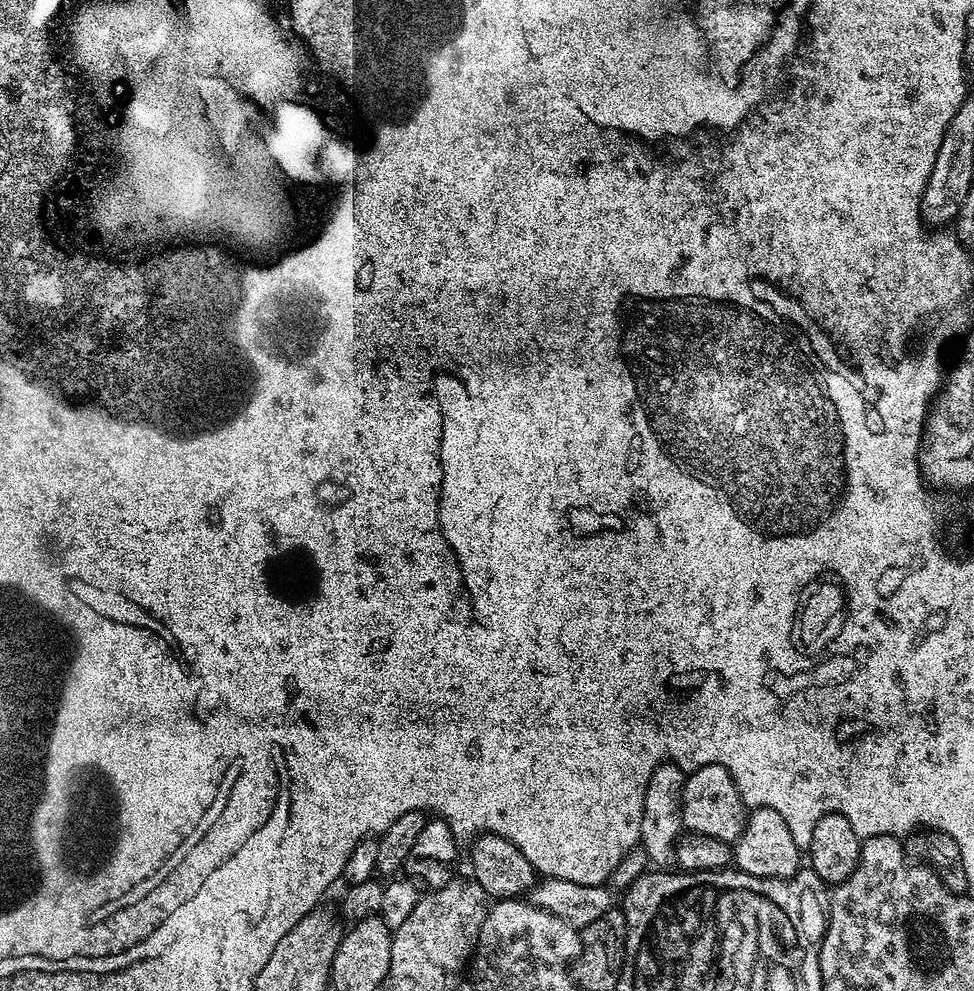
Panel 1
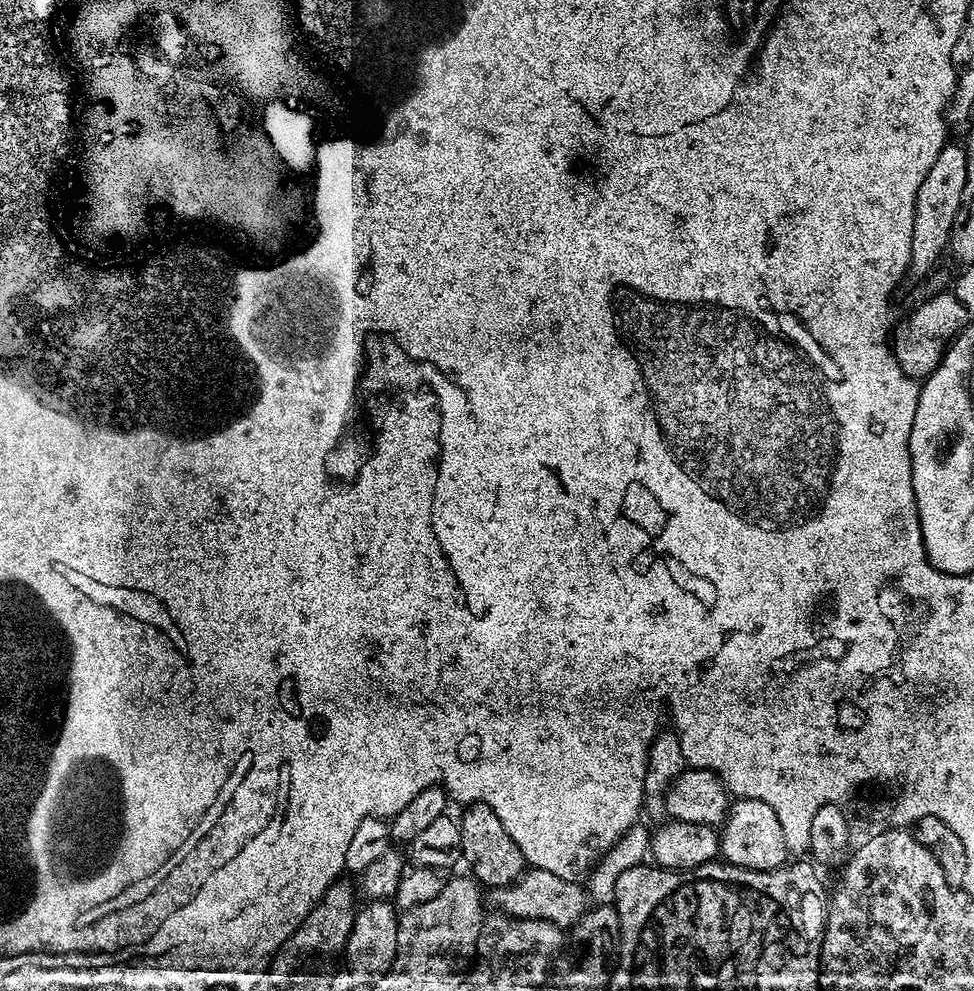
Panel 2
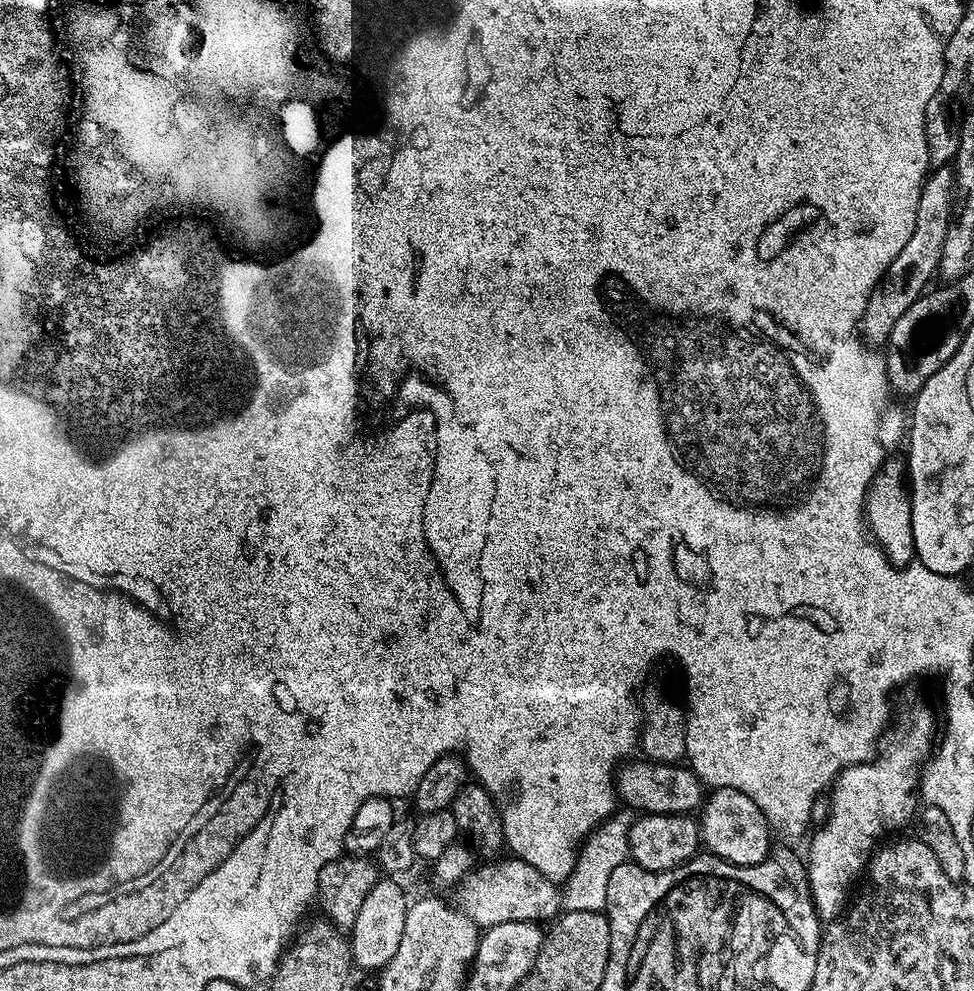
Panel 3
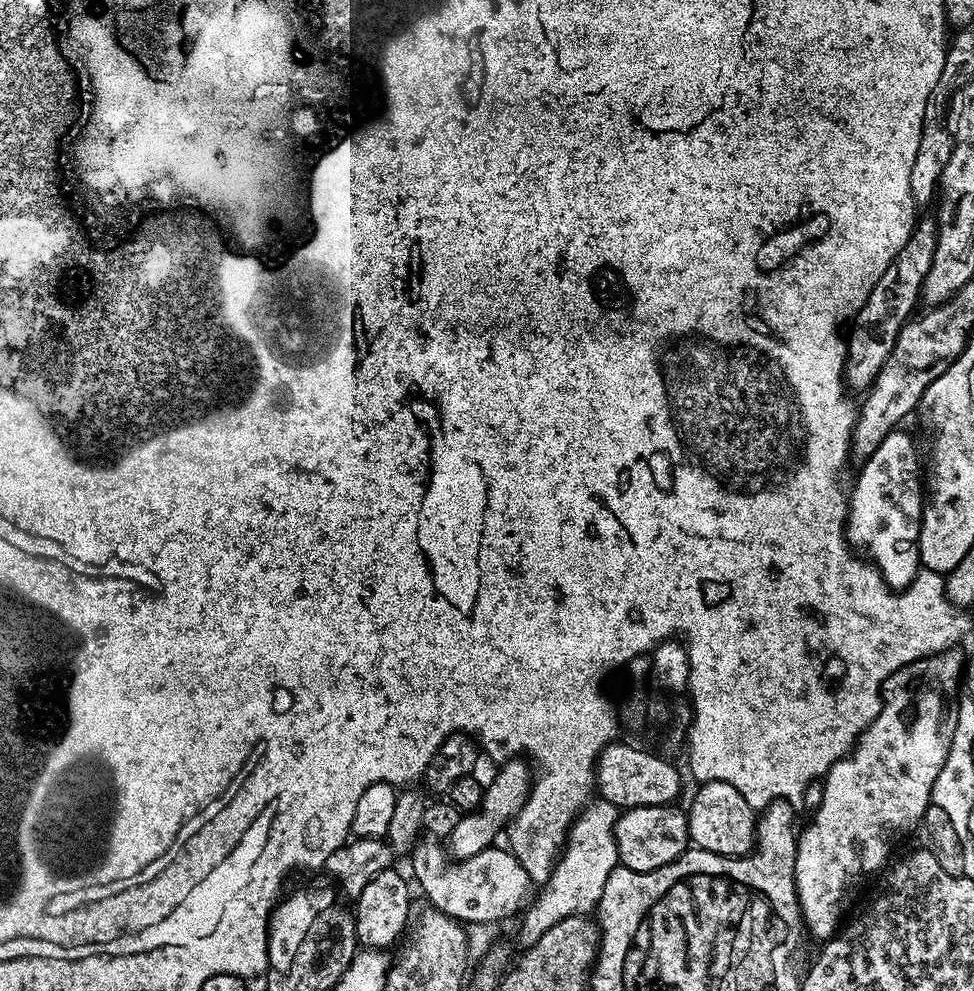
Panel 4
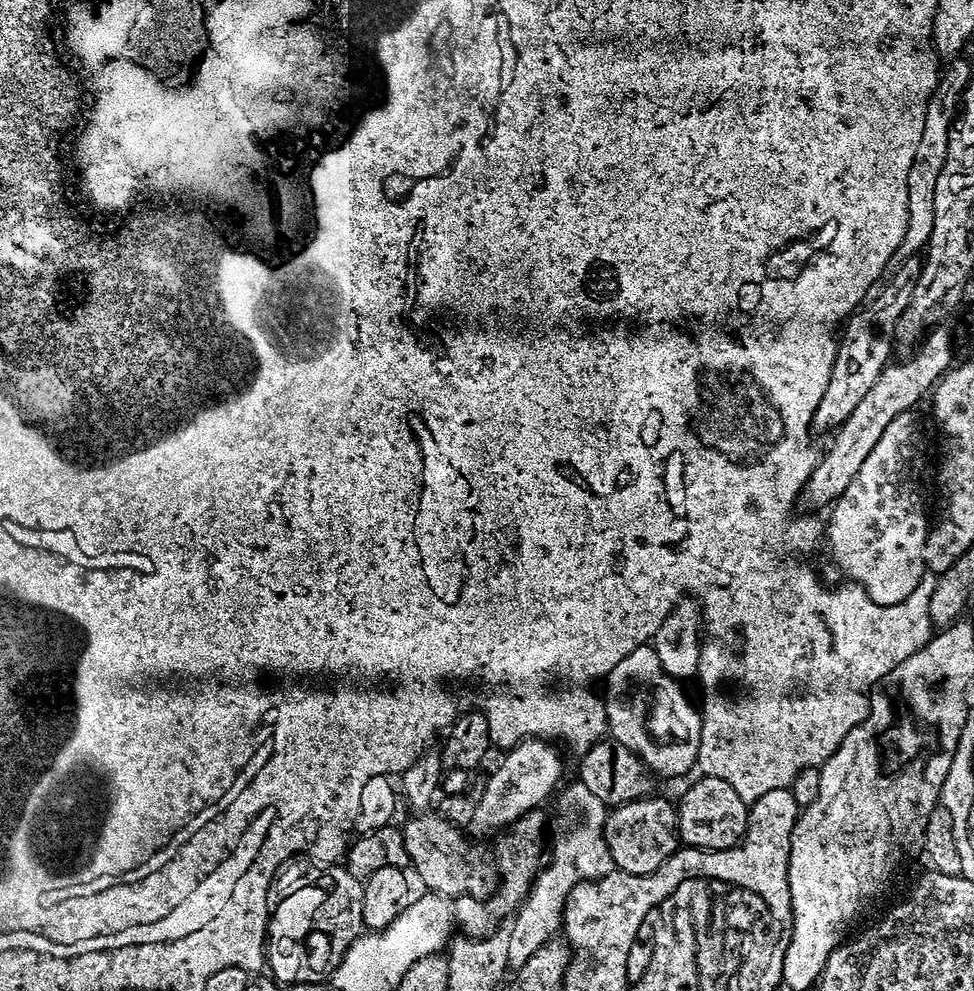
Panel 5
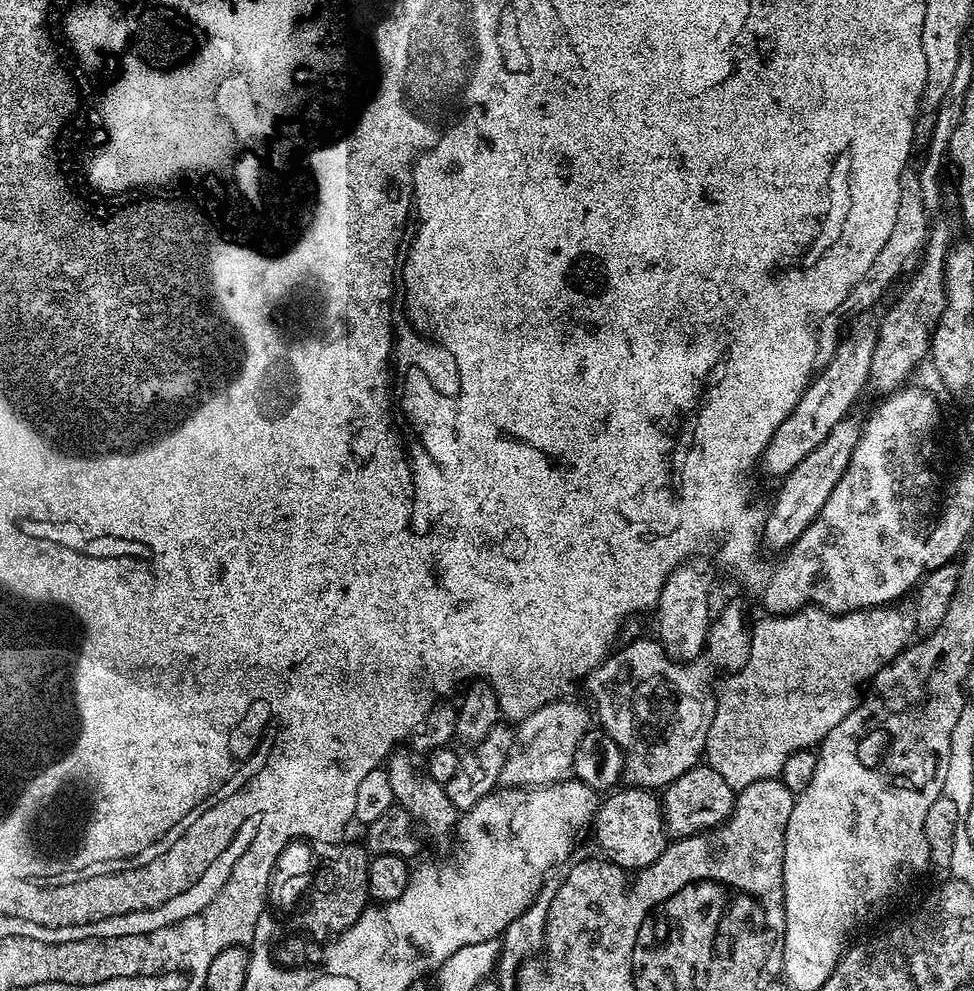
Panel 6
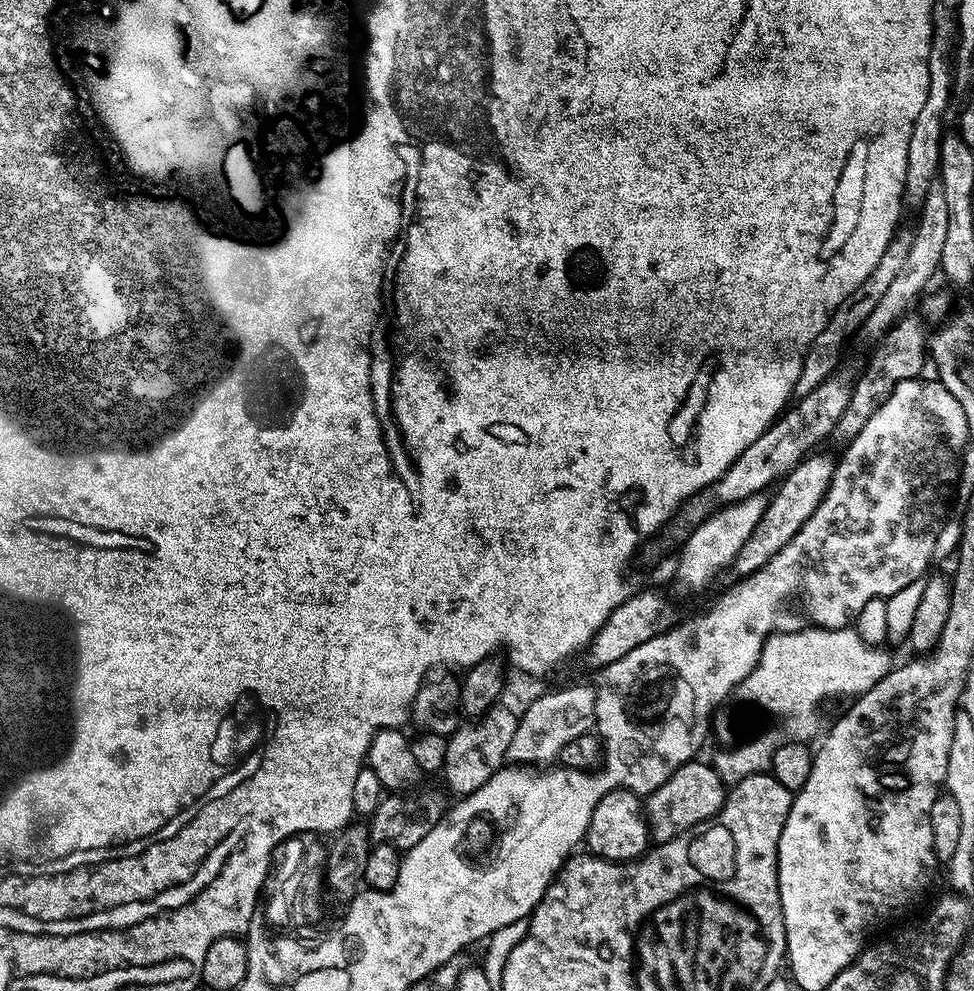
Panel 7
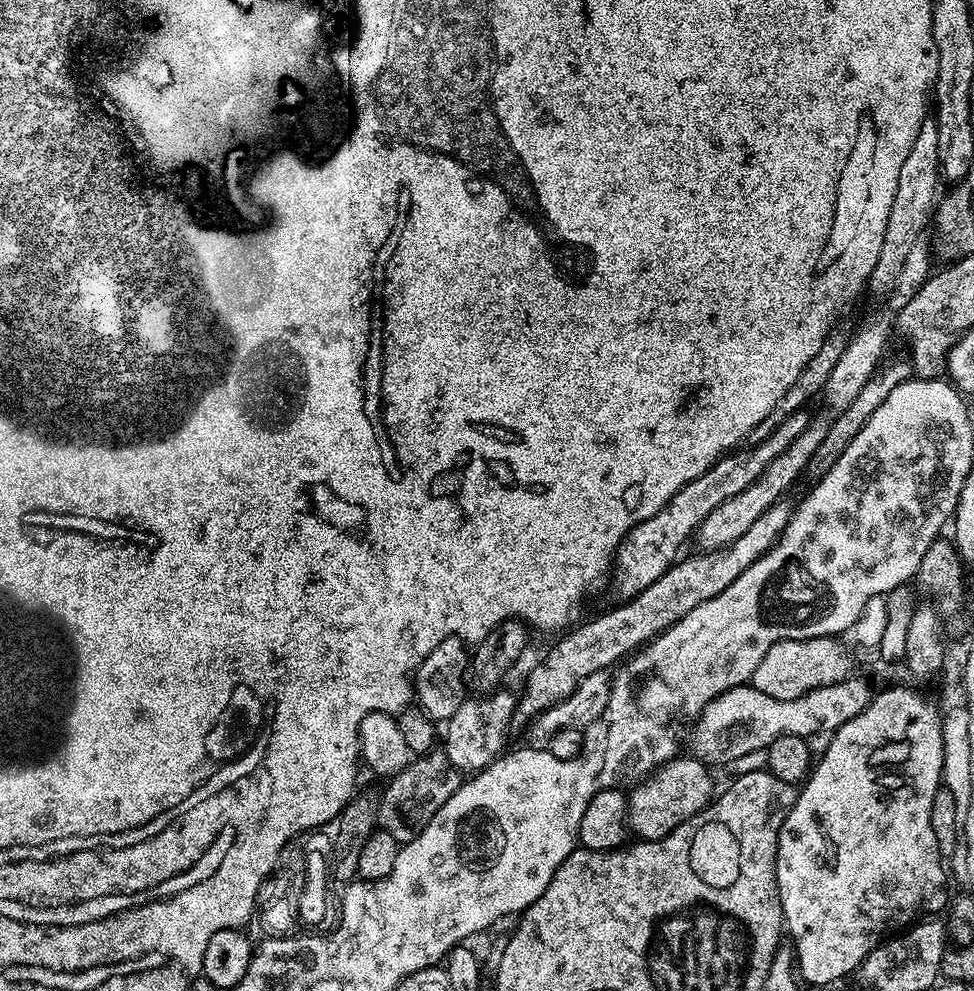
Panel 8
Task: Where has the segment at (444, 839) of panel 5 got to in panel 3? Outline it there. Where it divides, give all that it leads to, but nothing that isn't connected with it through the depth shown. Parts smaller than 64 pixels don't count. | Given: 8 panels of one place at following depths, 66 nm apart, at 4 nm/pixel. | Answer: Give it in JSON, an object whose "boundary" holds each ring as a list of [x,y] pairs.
{"boundary":[[[512,858],[509,864],[497,859],[497,864],[484,862],[468,873],[462,881],[458,907],[483,930],[498,926],[498,922],[551,921],[562,911],[562,892],[557,881],[546,878],[526,862]]]}

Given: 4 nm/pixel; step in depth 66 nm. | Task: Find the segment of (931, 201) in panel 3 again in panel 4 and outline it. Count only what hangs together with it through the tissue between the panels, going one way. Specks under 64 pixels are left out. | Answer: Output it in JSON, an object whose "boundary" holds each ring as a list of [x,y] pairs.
{"boundary":[[[921,215],[917,219],[912,237],[906,242],[906,246],[902,246],[902,250],[898,250],[894,262],[886,266],[886,274],[878,278],[874,290],[870,290],[866,302],[852,317],[846,332],[848,357],[844,360],[844,374],[849,389],[867,390],[872,387],[890,350],[894,350],[894,342],[901,326],[917,311],[916,304],[921,299],[926,270],[930,270],[930,262],[934,262],[934,246],[938,242],[936,226],[937,221],[933,217],[931,220],[930,217]]]}

